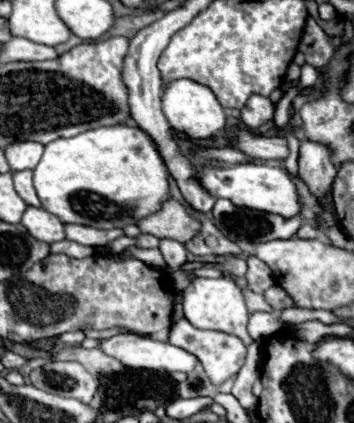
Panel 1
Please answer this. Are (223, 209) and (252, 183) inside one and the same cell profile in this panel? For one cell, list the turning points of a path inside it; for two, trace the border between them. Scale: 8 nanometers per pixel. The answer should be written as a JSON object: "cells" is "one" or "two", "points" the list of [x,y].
{"cells":"two","points":[[216,198],[227,198],[236,206],[277,214],[287,219],[300,215]]}

